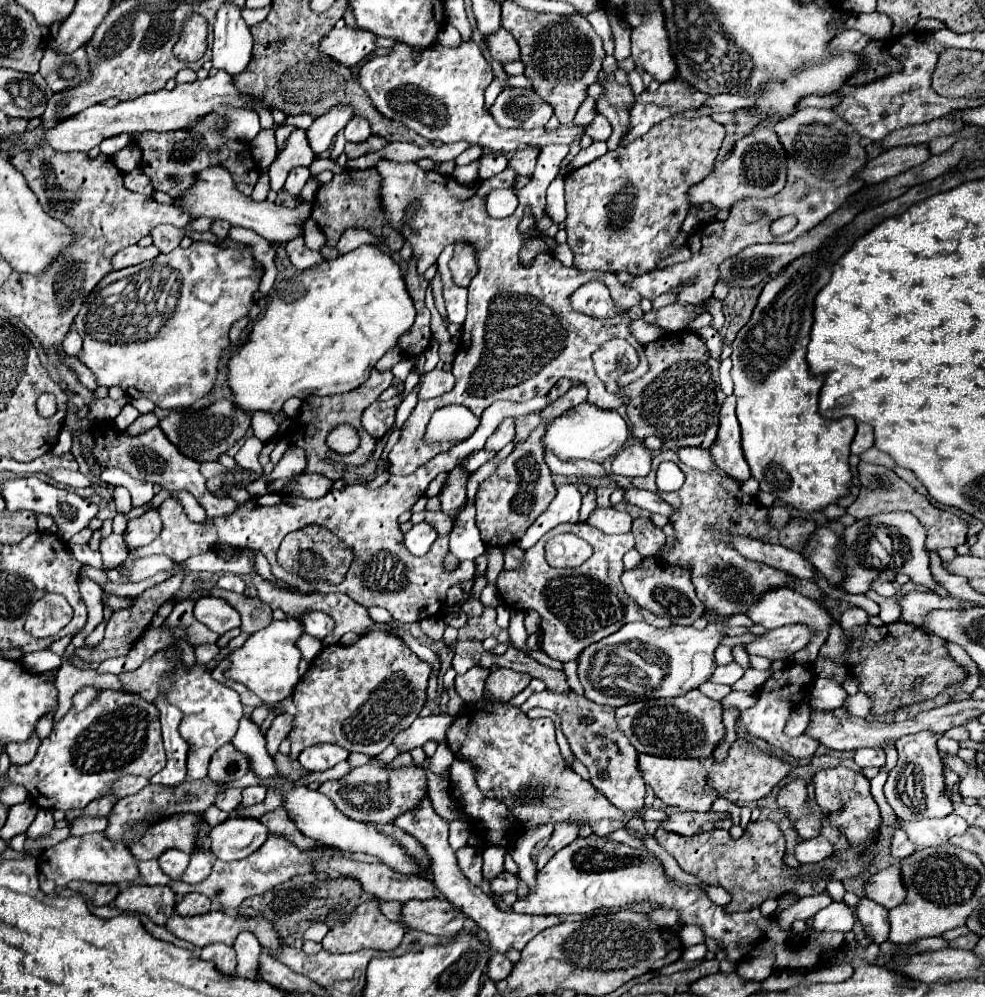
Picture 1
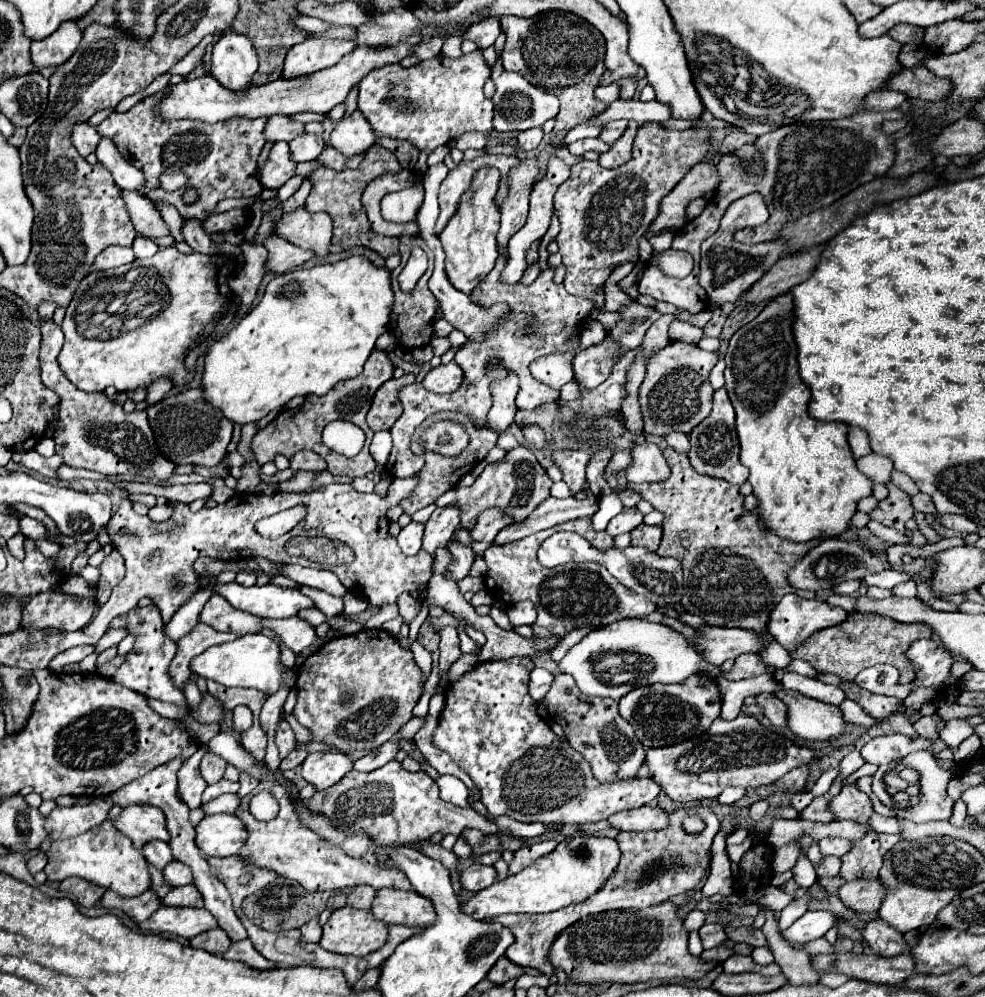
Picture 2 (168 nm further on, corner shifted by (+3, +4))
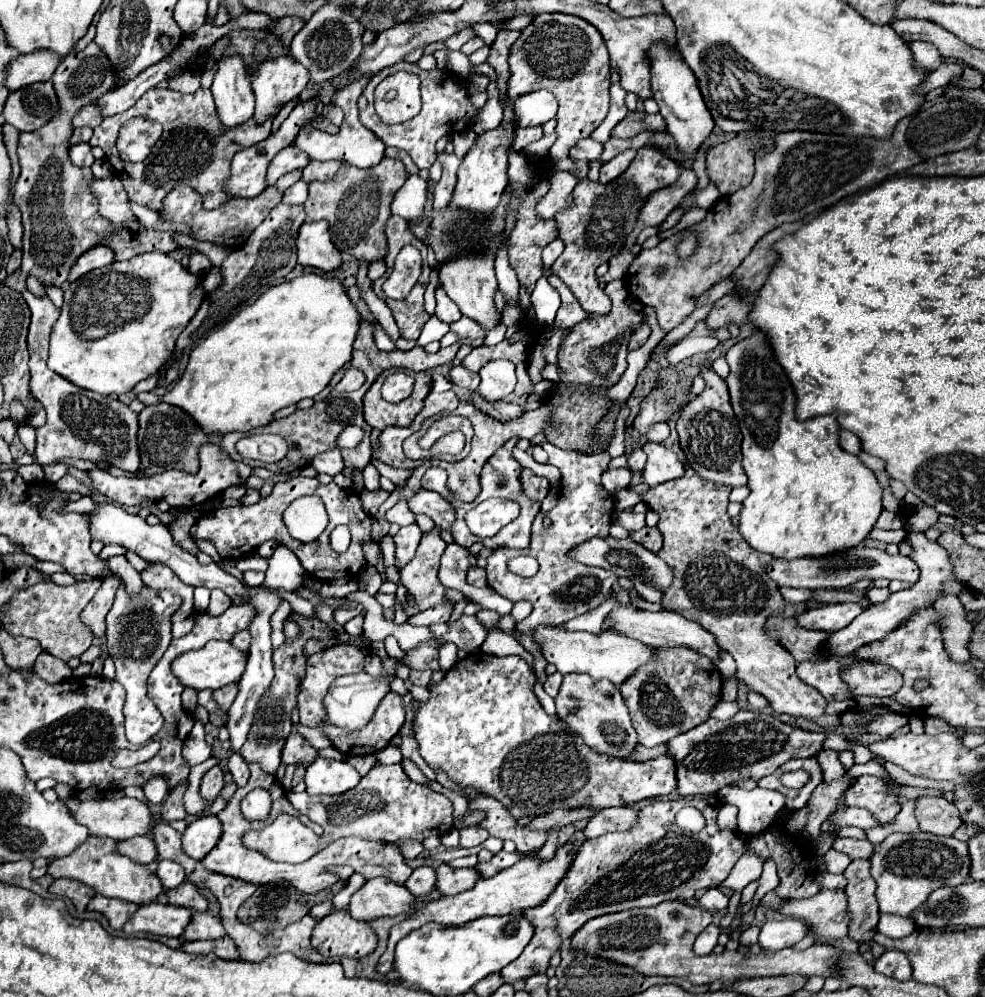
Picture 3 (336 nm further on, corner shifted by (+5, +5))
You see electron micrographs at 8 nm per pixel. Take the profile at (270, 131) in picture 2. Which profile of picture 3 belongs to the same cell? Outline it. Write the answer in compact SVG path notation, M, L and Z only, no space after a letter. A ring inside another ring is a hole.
M370 76L358 80L358 82L352 82L348 88L340 90L338 96L336 96L336 104L344 110L344 122L340 124L340 130L338 134L328 134L328 132L322 132L322 130L316 130L312 128L310 124L300 128L294 144L304 150L306 154L310 154L310 158L314 160L342 160L342 162L348 162L352 166L358 166L358 168L370 168L374 164L378 164L382 158L384 158L384 144L382 140L378 140L358 118L358 106L356 106L356 100L358 96L362 94L362 88L364 84L370 80Z

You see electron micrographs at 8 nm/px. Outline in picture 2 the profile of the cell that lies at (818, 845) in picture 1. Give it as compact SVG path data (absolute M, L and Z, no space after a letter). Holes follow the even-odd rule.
M826 837L820 841L820 851L822 855L836 855L842 857L852 849L852 841L840 839L840 837Z

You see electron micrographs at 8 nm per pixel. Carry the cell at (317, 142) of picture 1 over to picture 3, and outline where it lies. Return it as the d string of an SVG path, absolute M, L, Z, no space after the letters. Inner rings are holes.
M288 146L282 152L278 152L278 156L272 160L270 168L268 168L268 184L276 184L276 180L292 170L304 168L310 162L310 156L306 156L306 152L302 152L296 146Z

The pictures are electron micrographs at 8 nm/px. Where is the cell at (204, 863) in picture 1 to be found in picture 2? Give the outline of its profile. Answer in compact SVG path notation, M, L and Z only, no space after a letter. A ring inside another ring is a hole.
M180 861L168 863L168 867L162 869L162 875L170 887L182 887L182 885L192 883L192 871L188 869L188 865Z

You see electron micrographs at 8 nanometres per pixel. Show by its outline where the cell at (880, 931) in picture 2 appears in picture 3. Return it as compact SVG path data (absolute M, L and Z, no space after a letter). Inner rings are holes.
M884 950L884 954L874 962L874 970L886 976L892 976L896 980L910 980L912 978L912 968L910 960L902 950Z

